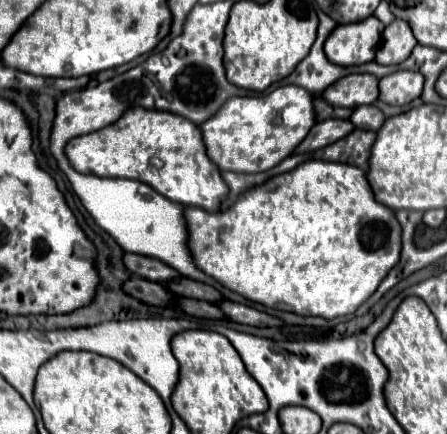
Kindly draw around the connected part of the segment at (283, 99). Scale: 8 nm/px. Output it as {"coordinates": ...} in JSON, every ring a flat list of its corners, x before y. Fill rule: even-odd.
{"coordinates":[[280,86,270,94,264,96,234,96,220,106,218,112,214,112,208,122,200,124,200,132,204,138,206,154,208,158,220,168,220,170,232,170,232,172,264,172,276,166,280,160,292,154,292,150,304,140,308,130,314,126,314,108,312,108,312,94,302,90,300,86]]}

